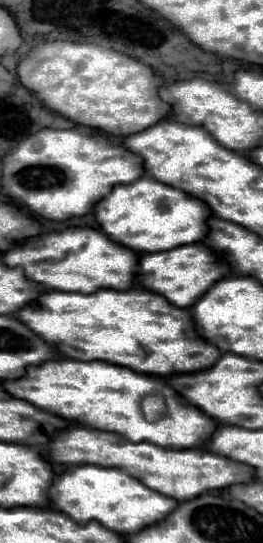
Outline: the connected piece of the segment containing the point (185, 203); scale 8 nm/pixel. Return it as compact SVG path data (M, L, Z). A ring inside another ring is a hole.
M142 176L132 184L116 186L96 204L96 220L102 230L118 244L142 254L202 242L208 236L208 216L212 216L208 204L180 192L178 188L168 188L168 184L160 184L150 176Z

